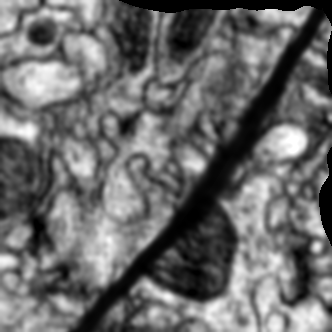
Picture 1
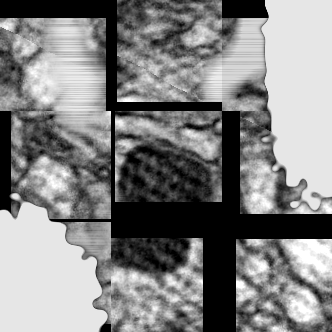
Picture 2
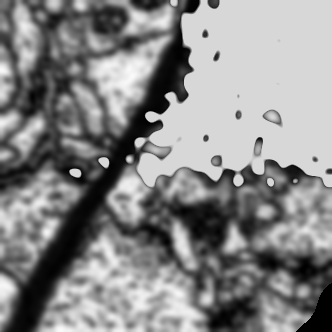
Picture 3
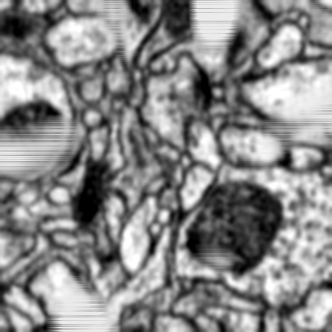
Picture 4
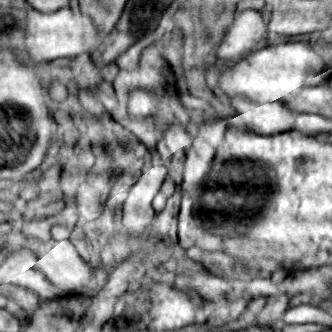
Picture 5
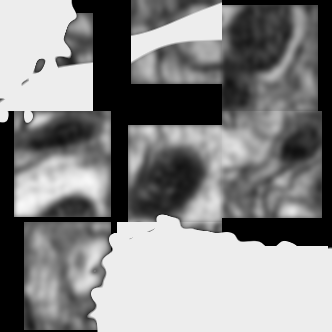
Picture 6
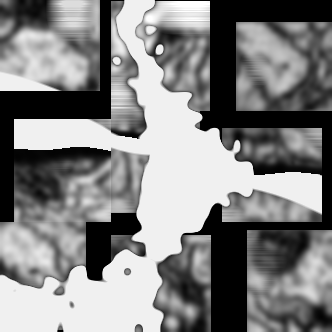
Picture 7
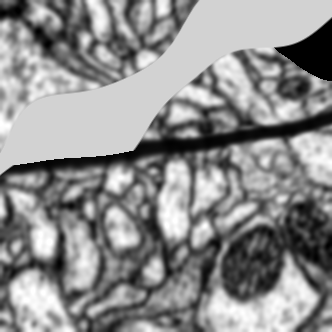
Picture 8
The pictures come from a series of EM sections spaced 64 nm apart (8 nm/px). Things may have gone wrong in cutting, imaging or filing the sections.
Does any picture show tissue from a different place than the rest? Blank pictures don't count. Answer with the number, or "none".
3

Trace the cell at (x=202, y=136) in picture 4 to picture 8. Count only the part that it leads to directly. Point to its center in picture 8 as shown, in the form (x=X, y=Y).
(x=120, y=173)

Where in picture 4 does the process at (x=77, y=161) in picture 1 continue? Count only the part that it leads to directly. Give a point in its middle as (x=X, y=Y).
(x=99, y=138)

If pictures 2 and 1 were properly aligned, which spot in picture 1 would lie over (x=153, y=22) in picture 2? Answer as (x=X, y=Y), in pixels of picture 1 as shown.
(x=64, y=215)

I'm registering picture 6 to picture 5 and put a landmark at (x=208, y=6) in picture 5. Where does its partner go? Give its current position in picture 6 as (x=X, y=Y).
(x=62, y=227)

